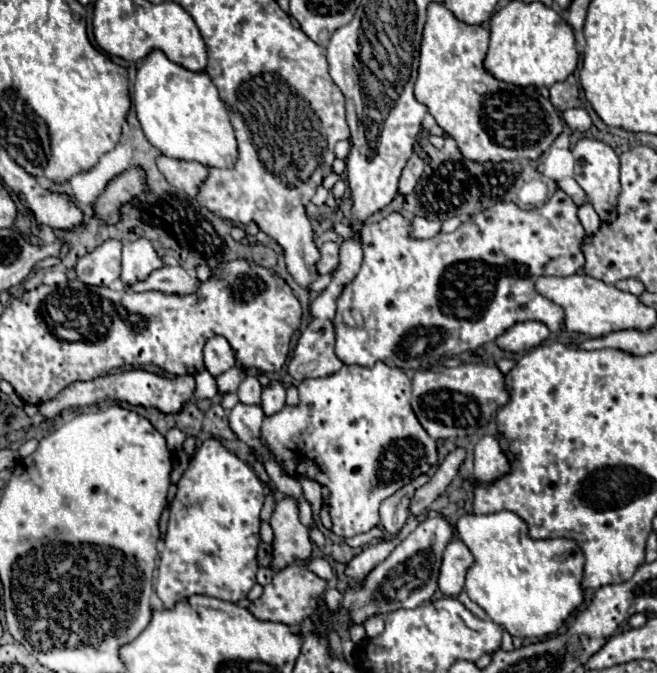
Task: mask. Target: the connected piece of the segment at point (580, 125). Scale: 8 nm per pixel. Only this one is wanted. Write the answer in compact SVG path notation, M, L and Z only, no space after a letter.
M570 108L570 110L566 110L562 114L562 118L572 130L584 132L584 130L590 128L590 116L588 116L588 112L584 108Z

